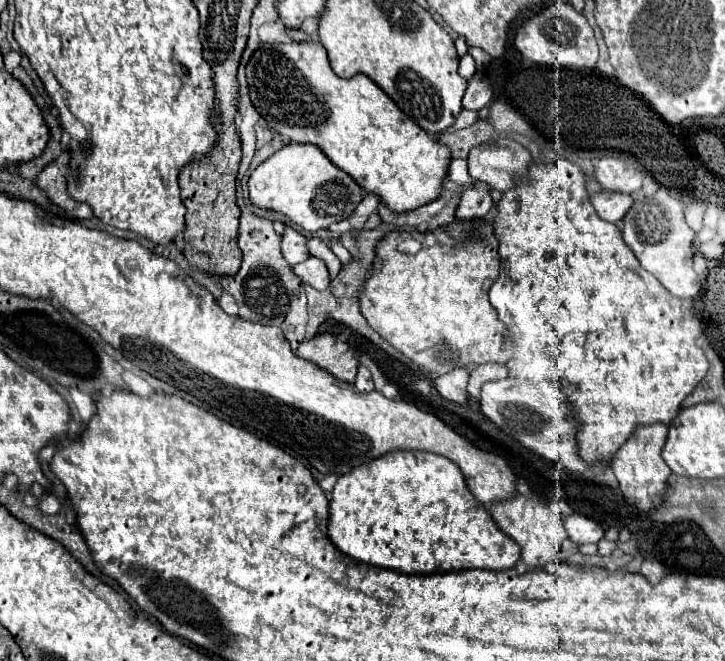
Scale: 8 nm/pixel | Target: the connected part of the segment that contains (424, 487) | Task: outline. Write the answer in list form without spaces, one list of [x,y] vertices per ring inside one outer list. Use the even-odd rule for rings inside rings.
[[[390,451],[366,465],[342,475],[330,499],[328,535],[332,543],[356,561],[408,575],[432,575],[466,569],[512,569],[520,559],[520,547],[504,535],[486,507],[470,493],[460,469],[446,457],[424,451]]]

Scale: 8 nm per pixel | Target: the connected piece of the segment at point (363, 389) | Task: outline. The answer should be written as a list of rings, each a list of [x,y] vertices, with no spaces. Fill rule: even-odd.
[[[364,365],[358,367],[358,375],[356,375],[356,381],[354,381],[354,387],[356,387],[360,393],[368,393],[368,391],[374,389],[372,379],[370,379],[370,371],[368,371]]]

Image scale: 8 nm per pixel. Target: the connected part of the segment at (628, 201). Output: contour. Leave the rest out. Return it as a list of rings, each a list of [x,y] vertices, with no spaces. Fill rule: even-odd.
[[[598,191],[594,195],[590,195],[590,203],[596,209],[596,213],[610,223],[618,223],[626,211],[630,209],[630,205],[634,203],[634,199],[630,195],[618,195],[618,193],[610,193],[610,191]]]

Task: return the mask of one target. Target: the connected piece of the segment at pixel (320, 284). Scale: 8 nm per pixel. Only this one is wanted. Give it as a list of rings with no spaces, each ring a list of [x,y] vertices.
[[[308,257],[302,263],[296,263],[294,273],[308,285],[312,285],[318,291],[324,291],[330,285],[330,273],[326,269],[326,265],[318,259],[318,257]]]

